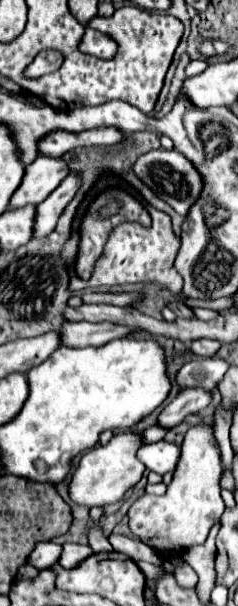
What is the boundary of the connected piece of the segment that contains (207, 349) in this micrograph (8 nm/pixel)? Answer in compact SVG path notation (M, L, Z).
M200 338L200 340L194 340L192 342L192 352L196 354L196 356L202 356L202 358L208 358L208 356L214 356L218 350L220 350L220 342L218 340L204 340L204 338Z

